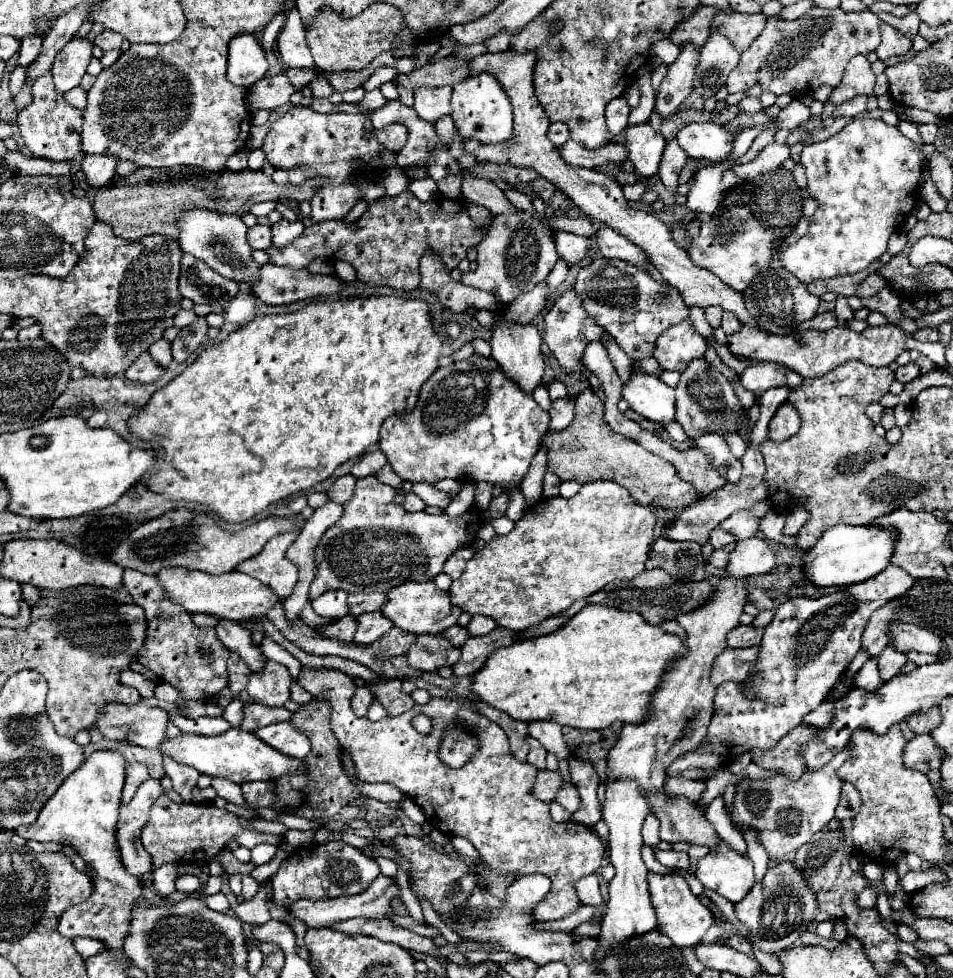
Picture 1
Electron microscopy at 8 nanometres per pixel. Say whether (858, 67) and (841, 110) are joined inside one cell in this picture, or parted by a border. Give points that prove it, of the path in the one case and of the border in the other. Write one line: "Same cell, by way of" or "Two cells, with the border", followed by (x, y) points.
Two cells, with the border (838, 106), (842, 103), (845, 103), (846, 101), (849, 101), (850, 99), (854, 99), (854, 97), (859, 97), (862, 95), (867, 96)

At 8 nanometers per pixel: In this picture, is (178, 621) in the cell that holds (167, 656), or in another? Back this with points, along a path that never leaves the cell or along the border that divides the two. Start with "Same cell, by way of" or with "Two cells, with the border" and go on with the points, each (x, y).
Same cell, by way of (169, 638)

